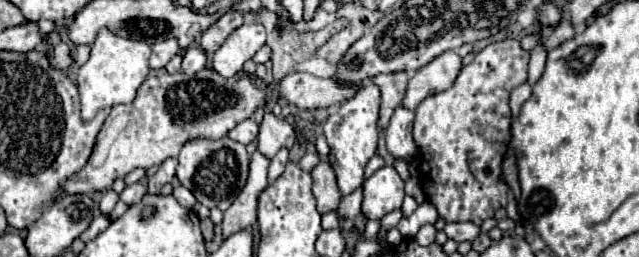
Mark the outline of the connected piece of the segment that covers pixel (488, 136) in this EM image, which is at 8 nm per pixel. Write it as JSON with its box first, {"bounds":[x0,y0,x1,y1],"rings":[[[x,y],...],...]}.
{"bounds":[414,40,528,224],"rings":[[[502,40],[486,46],[476,58],[464,66],[452,88],[428,96],[416,108],[414,120],[414,140],[420,148],[420,186],[426,200],[438,210],[444,222],[474,222],[482,224],[486,218],[494,216],[496,208],[504,208],[508,202],[508,188],[500,180],[500,164],[510,138],[512,112],[508,106],[508,96],[512,88],[526,82],[528,74],[528,52],[520,48],[518,40]]]}

